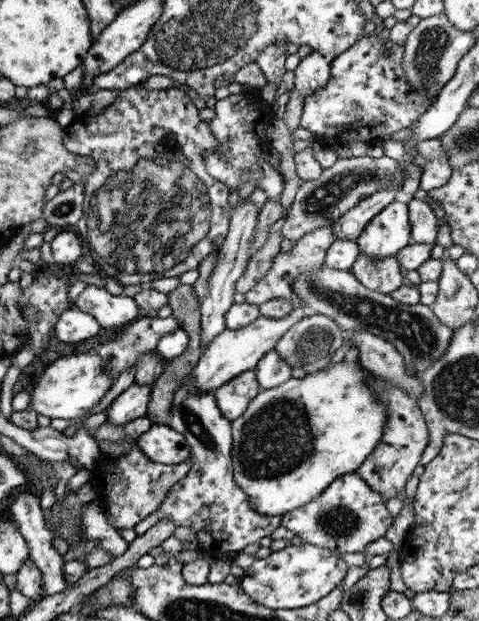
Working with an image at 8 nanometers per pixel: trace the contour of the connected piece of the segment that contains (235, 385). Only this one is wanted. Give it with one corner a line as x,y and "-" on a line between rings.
245,370
229,378
229,381
215,389
213,395
221,415
232,422
245,411
249,400
260,390
254,370

